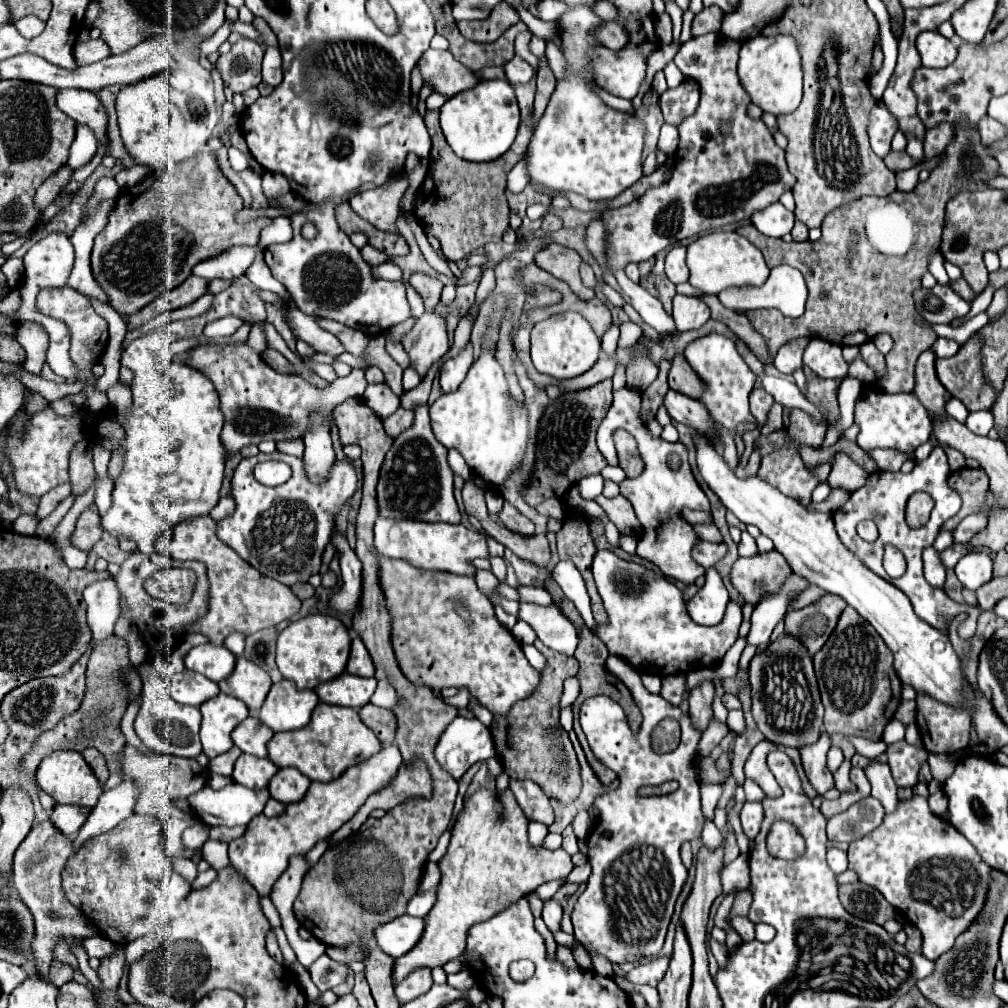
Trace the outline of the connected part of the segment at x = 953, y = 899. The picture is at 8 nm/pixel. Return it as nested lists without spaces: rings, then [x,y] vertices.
[[[912,796],[912,800],[908,802],[900,802],[898,812],[886,814],[884,822],[876,830],[872,830],[862,840],[854,840],[848,848],[848,862],[850,868],[858,874],[860,882],[878,888],[884,898],[896,910],[900,910],[902,916],[918,926],[918,930],[922,932],[920,954],[928,960],[936,960],[944,952],[950,952],[956,938],[974,924],[986,904],[992,882],[992,868],[988,868],[988,864],[980,858],[970,840],[952,824],[938,818],[922,796]]]

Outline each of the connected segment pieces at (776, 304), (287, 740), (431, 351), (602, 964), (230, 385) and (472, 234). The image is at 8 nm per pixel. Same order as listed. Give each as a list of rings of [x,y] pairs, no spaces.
[[[776,266],[772,268],[768,280],[762,286],[756,288],[730,288],[718,294],[720,302],[734,310],[734,312],[746,312],[746,310],[756,310],[756,308],[776,308],[788,318],[798,318],[804,314],[806,298],[808,298],[808,288],[804,284],[804,276],[792,268],[792,266]]]
[[[320,702],[310,718],[310,724],[298,730],[278,732],[268,742],[268,756],[280,768],[292,766],[306,774],[310,780],[332,782],[342,776],[352,764],[360,764],[382,750],[376,734],[360,720],[354,708],[340,708]]]
[[[424,312],[414,330],[402,340],[404,350],[410,354],[412,368],[426,374],[432,362],[448,352],[448,330],[446,316],[442,312]]]
[[[592,956],[592,964],[594,964],[594,970],[596,970],[600,976],[612,978],[614,968],[612,968],[612,964],[608,964],[608,960],[604,960],[602,956]]]
[[[198,344],[186,352],[184,364],[202,372],[214,384],[220,396],[220,412],[224,414],[222,444],[228,454],[238,452],[242,446],[260,444],[262,440],[290,440],[302,438],[308,430],[308,414],[318,406],[318,410],[332,422],[332,410],[348,398],[360,398],[366,388],[366,378],[362,368],[354,368],[348,376],[332,382],[332,392],[326,390],[326,398],[318,398],[318,388],[306,382],[302,376],[280,374],[270,368],[260,354],[248,344]]]
[[[428,110],[424,122],[432,138],[430,170],[416,196],[414,214],[422,224],[432,226],[432,234],[442,244],[442,252],[446,258],[456,262],[460,258],[468,258],[472,250],[484,246],[486,242],[502,242],[502,234],[510,228],[510,208],[504,196],[506,174],[526,154],[528,142],[532,138],[532,120],[528,118],[524,124],[520,124],[518,136],[510,150],[492,162],[466,162],[458,158],[444,140],[442,128],[438,124],[438,110]]]

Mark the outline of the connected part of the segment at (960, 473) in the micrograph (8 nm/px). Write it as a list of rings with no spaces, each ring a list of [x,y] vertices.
[[[960,468],[956,472],[950,474],[948,478],[948,484],[962,496],[964,500],[964,506],[962,506],[962,512],[958,512],[952,520],[948,520],[944,524],[942,530],[948,530],[952,532],[958,522],[962,518],[966,518],[968,514],[974,514],[980,510],[980,504],[984,502],[984,496],[988,492],[988,474],[984,470],[970,470],[970,468]]]

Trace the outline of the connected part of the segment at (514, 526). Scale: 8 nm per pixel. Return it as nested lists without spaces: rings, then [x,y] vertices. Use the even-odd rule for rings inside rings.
[[[504,502],[502,512],[500,512],[500,520],[512,532],[526,536],[535,534],[534,524],[528,518],[525,518],[510,502]]]

